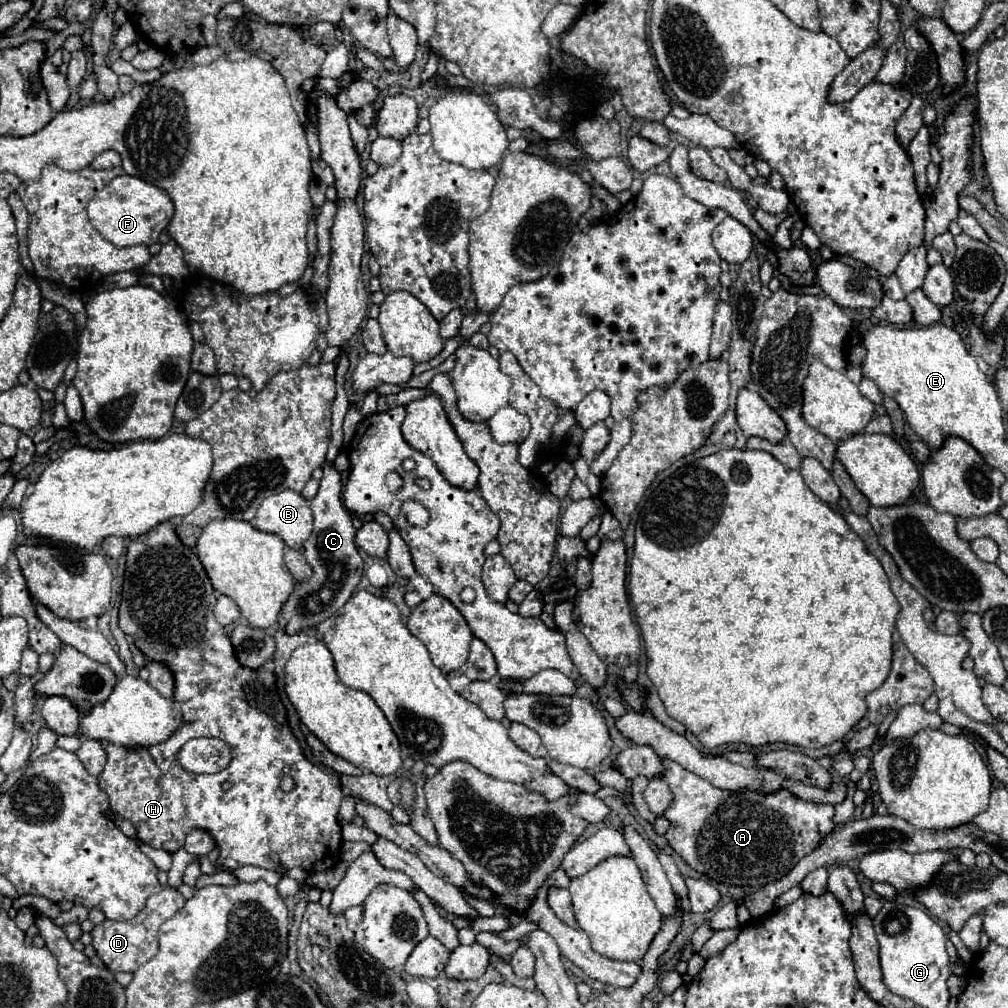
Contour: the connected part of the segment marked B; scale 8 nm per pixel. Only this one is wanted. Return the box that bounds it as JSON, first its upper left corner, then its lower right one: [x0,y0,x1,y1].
[252,489,312,549]

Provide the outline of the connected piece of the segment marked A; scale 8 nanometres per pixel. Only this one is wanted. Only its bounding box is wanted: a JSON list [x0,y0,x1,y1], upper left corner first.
[662,759,834,887]

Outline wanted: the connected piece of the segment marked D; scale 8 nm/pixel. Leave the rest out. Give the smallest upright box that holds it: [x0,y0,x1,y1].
[92,887,184,971]

